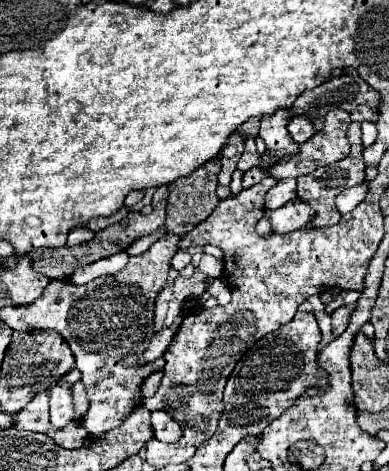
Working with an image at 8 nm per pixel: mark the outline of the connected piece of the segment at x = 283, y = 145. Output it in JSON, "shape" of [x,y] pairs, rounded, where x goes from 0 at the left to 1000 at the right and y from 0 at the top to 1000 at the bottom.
{"shape":[[[712,234],[702,246],[676,246],[671,251],[671,276],[666,293],[681,301],[697,348],[712,348],[728,340],[728,331],[753,331],[769,323],[769,306],[753,301],[753,293],[738,280],[738,251],[743,234]]]}

